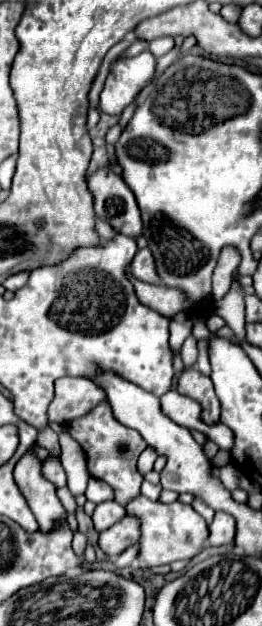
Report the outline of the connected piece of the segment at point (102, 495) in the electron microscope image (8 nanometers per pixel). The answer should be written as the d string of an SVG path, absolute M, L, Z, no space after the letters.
M91 477L88 481L85 496L88 501L97 505L101 502L112 500L114 493L113 489L107 483Z

